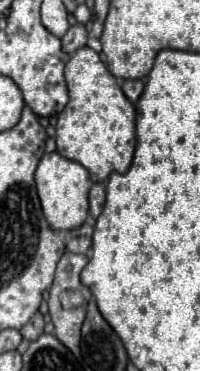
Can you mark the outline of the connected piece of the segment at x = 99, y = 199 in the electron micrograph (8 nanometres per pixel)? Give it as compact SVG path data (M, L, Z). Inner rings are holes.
M97 182L89 192L89 214L97 218L103 212L103 204L105 204L105 184Z

